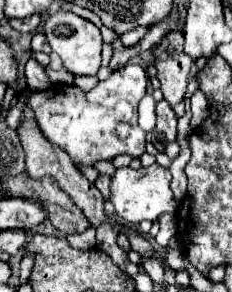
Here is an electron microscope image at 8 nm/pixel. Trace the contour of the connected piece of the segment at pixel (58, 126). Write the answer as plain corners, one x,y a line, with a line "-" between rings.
127,63
105,81
99,81
91,91
81,91
75,85
51,85
45,91
35,91
29,97
29,107
43,135
65,149
73,163
93,165
99,159
115,159
121,153
131,157
145,153
145,131
137,125
137,105
145,89
145,69
137,63

